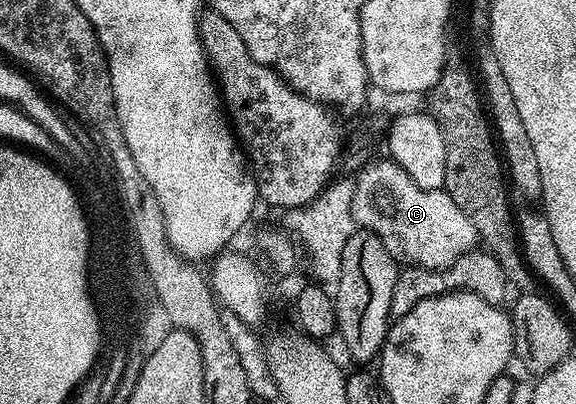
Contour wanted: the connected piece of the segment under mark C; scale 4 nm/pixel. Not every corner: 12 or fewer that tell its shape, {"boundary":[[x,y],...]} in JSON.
{"boundary":[[398,162],[356,175],[353,220],[396,262],[442,270],[478,245],[448,192]]}

